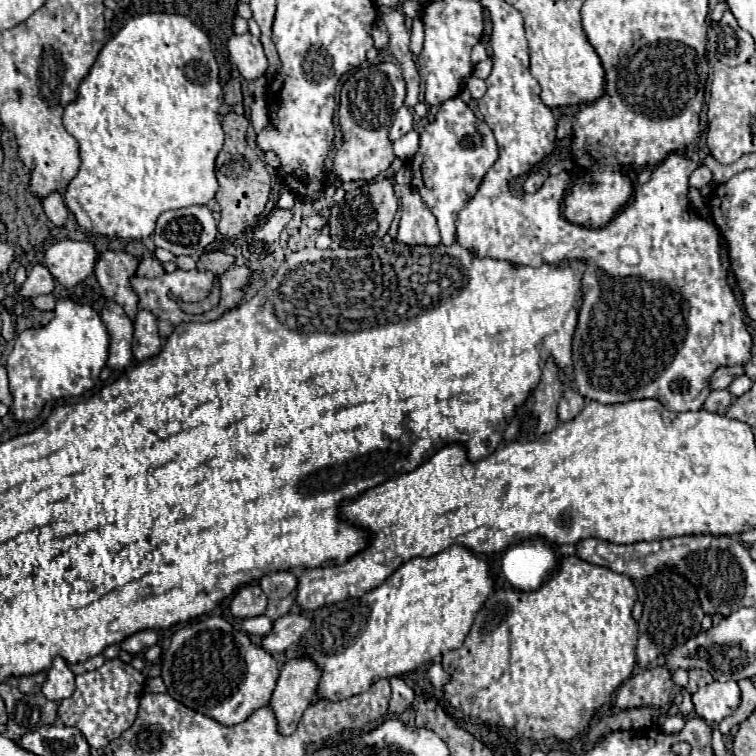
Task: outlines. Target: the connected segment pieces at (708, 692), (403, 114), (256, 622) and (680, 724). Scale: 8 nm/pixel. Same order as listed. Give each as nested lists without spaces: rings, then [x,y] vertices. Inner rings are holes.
[[[712,682],[692,696],[698,716],[710,724],[720,724],[726,716],[734,714],[740,702],[740,688],[736,682]]]
[[[402,106],[390,126],[390,140],[398,140],[400,136],[404,136],[406,132],[412,130],[412,120],[414,120],[414,110],[408,106]]]
[[[254,616],[254,618],[246,618],[242,622],[242,630],[248,632],[250,636],[264,636],[272,630],[272,620],[268,616]]]
[[[680,714],[668,716],[666,722],[664,722],[664,726],[662,726],[662,730],[664,730],[666,734],[676,734],[676,732],[680,732],[682,728],[684,728],[684,718],[682,718]]]

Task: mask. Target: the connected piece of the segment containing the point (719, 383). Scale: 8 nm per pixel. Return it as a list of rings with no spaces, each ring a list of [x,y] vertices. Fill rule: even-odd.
[[[722,366],[722,368],[718,368],[718,370],[710,376],[710,390],[728,388],[730,382],[732,382],[736,376],[742,376],[742,374],[744,374],[744,368],[742,368],[742,366]]]

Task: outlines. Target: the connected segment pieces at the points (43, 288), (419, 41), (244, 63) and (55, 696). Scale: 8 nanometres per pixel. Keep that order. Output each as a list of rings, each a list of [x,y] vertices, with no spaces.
[[[36,264],[18,294],[24,298],[34,298],[40,294],[50,294],[52,290],[54,290],[54,276],[50,274],[50,270],[46,266]]]
[[[414,20],[412,36],[410,36],[410,50],[412,50],[412,54],[418,56],[422,52],[422,44],[424,44],[424,24],[422,24],[422,20]]]
[[[250,32],[242,36],[234,34],[228,40],[228,54],[230,54],[230,62],[238,68],[238,72],[246,80],[260,78],[268,68],[268,58],[264,54],[262,42]]]
[[[58,656],[58,658],[54,658],[52,668],[46,672],[46,680],[42,684],[42,694],[50,700],[62,702],[64,698],[70,698],[72,692],[74,692],[74,672]]]

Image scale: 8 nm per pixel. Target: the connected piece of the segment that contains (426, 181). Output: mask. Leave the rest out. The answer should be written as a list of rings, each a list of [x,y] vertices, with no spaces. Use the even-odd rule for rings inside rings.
[[[460,96],[446,100],[438,108],[436,118],[432,122],[428,122],[424,126],[424,130],[420,132],[420,148],[418,148],[418,152],[408,162],[410,172],[412,172],[412,186],[418,188],[420,196],[422,196],[422,202],[436,216],[438,228],[440,228],[440,234],[442,234],[442,242],[446,246],[456,242],[456,224],[454,222],[456,222],[458,210],[462,210],[466,206],[466,202],[476,194],[484,174],[496,162],[496,158],[498,158],[498,146],[496,146],[496,140],[494,140],[494,134],[492,134],[490,126],[486,122],[478,120],[474,116],[474,112],[470,110],[470,106],[462,102]],[[470,172],[474,174],[474,178],[468,178]]]

